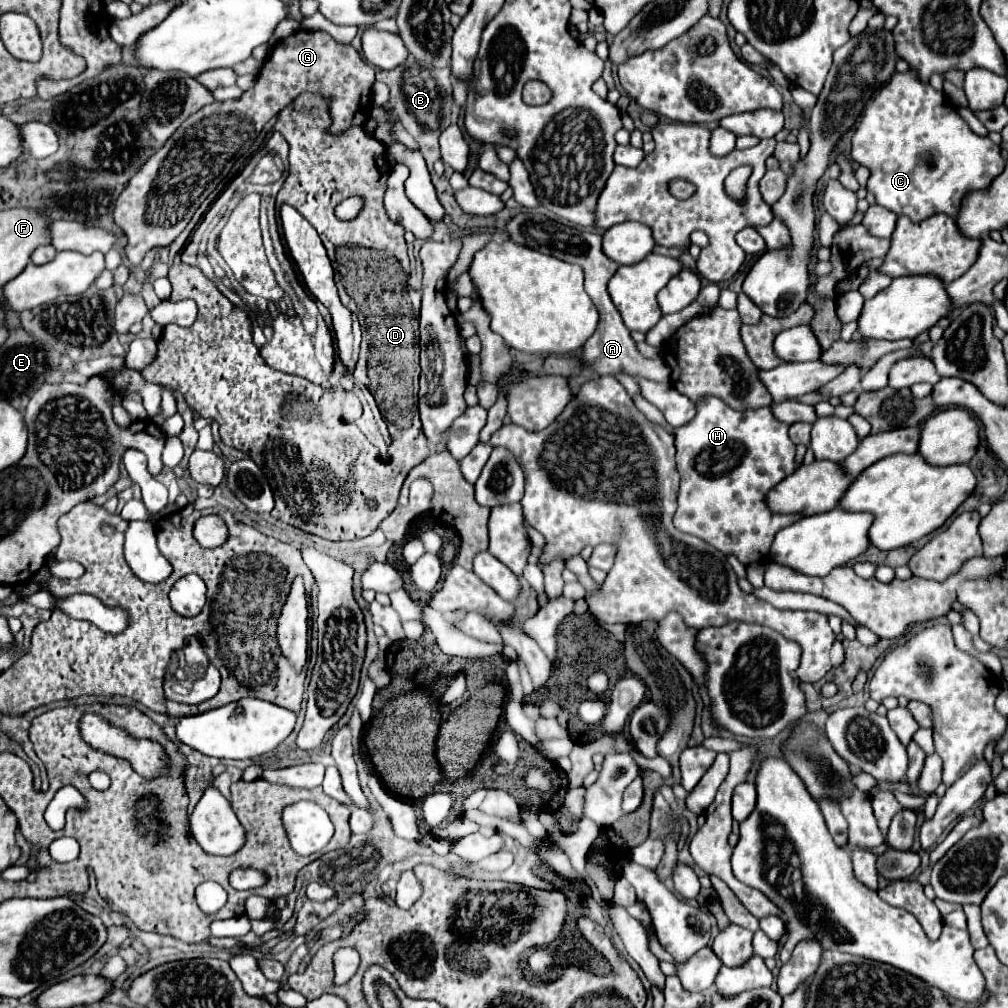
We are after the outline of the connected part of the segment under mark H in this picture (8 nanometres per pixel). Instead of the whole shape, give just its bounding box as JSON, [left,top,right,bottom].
[675,398,803,566]

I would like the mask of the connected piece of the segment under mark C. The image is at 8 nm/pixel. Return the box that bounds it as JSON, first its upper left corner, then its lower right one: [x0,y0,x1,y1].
[851,70,1005,222]

